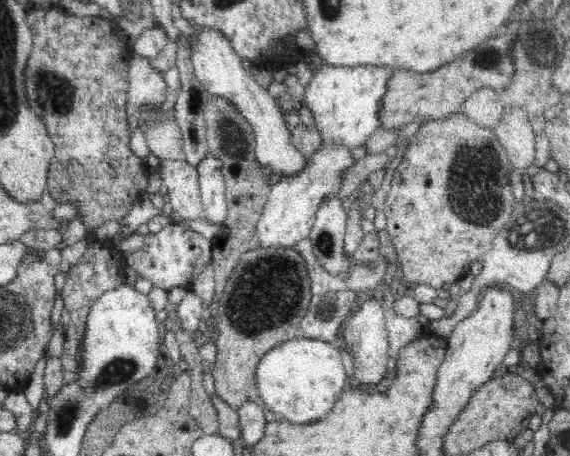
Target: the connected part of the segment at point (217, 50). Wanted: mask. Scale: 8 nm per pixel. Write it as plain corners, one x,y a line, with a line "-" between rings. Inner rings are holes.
203,27
191,53
194,75
209,95
227,99
250,125
248,137
255,140
255,161
267,167
273,175
282,175
283,178
305,169
308,157
292,144
291,127
285,123
285,112
280,110
277,100
255,82
248,64
231,47
229,40
218,29

